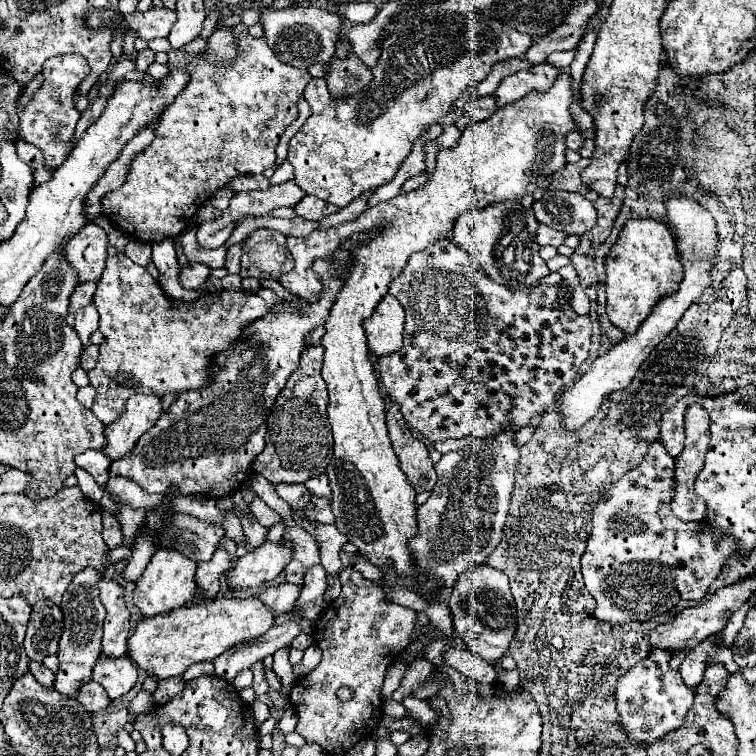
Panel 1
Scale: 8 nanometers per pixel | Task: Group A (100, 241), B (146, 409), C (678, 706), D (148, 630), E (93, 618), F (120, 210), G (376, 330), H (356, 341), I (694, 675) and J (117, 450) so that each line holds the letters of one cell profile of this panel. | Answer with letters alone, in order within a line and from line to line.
A
B J
C
D
E
F
G
H
I

